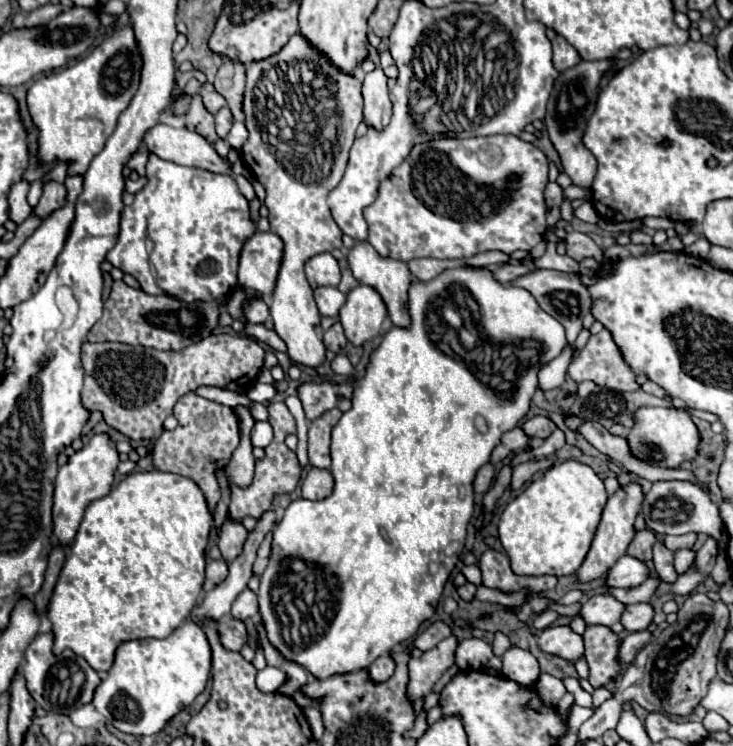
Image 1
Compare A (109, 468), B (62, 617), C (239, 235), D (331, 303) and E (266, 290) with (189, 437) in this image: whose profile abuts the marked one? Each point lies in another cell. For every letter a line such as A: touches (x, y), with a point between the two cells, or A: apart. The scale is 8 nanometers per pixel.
A: apart
B: touches (192, 480)
C: apart
D: apart
E: apart

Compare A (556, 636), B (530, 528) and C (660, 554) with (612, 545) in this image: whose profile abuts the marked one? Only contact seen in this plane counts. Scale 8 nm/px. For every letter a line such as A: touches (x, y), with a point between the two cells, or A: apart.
A: apart
B: touches (594, 535)
C: apart

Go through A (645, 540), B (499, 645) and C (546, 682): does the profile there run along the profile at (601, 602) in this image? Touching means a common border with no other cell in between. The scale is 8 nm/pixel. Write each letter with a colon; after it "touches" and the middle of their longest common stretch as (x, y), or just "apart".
A: apart
B: apart
C: apart

